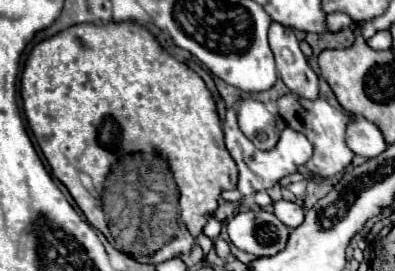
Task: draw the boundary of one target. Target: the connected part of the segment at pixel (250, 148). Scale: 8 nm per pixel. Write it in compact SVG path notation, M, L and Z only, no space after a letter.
M228 110L226 114L226 120L224 120L224 134L226 134L226 148L230 152L230 156L234 158L234 162L238 164L238 172L240 172L240 180L238 180L238 186L236 190L232 192L222 192L222 198L232 202L234 206L238 206L246 196L252 196L256 194L258 190L266 190L266 188L272 188L276 182L280 182L280 178L292 174L298 170L298 166L304 166L308 162L308 158L312 158L312 144L308 142L308 138L304 138L304 134L300 134L298 130L292 130L290 126L284 126L282 128L282 134L280 134L280 140L278 144L268 150L268 152L262 152L258 150L244 134L242 130L238 128L238 118L236 118L236 110Z

